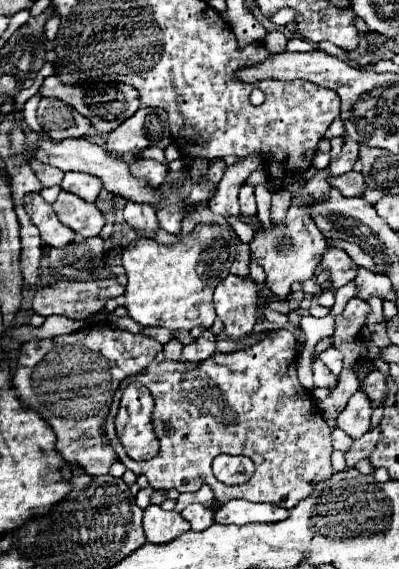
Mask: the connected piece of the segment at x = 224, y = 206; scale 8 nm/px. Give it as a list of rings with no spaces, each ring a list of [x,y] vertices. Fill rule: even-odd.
[[[239,158],[237,164],[227,166],[223,180],[217,186],[217,194],[209,200],[209,208],[213,210],[213,214],[221,214],[221,216],[239,216],[239,202],[237,202],[237,194],[239,188],[243,184],[243,180],[253,172],[263,168],[263,162],[259,162],[259,158]]]

